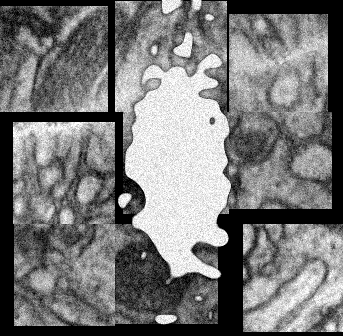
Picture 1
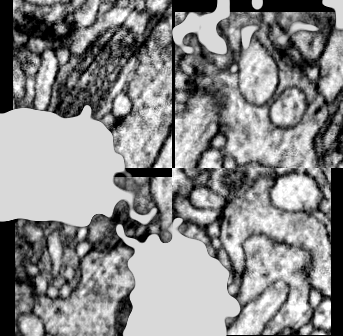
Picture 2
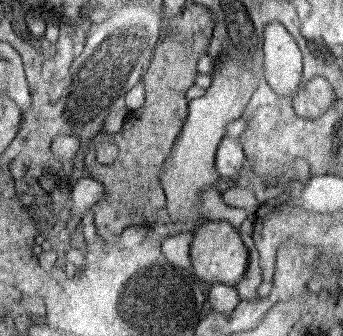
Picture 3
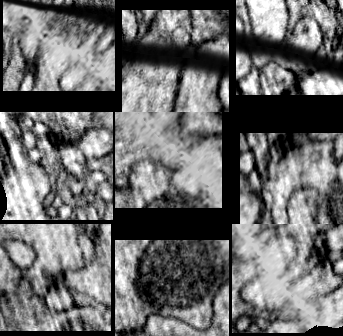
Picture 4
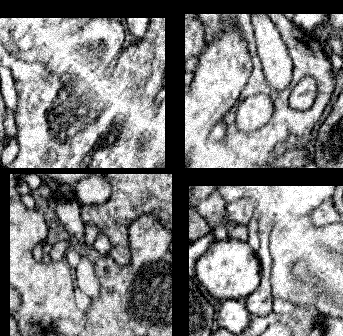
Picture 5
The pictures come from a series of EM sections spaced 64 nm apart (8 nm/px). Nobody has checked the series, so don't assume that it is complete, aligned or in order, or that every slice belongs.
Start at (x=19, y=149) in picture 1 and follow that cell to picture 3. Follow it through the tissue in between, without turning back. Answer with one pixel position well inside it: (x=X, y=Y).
(x=96, y=85)

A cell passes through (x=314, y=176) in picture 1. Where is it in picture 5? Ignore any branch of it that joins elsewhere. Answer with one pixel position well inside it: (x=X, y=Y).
(x=294, y=193)

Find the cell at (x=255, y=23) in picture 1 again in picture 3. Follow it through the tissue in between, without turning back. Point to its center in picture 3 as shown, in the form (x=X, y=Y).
(x=312, y=27)

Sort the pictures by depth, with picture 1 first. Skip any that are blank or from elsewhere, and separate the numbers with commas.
1, 2, 3, 4, 5

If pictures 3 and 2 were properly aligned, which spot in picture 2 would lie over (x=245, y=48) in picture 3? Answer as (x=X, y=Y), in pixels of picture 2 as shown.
(x=220, y=63)

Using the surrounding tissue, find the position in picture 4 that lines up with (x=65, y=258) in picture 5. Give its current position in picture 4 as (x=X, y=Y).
(x=75, y=212)

